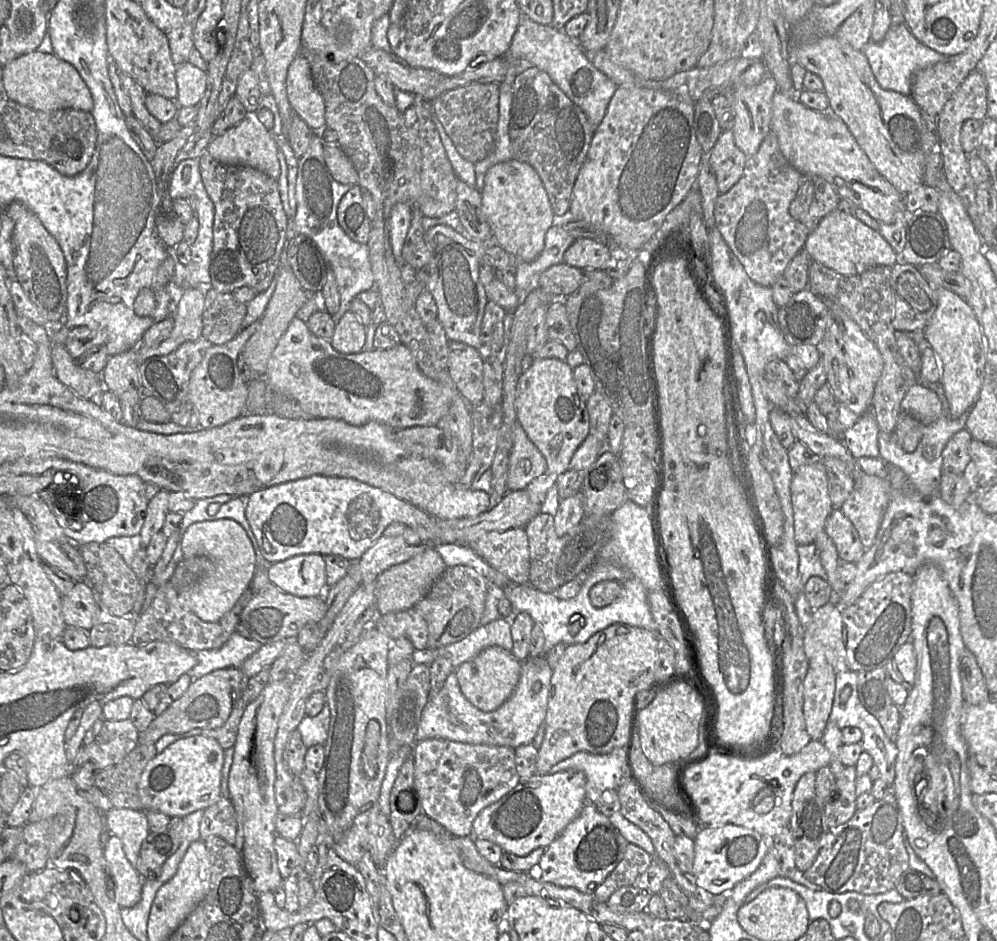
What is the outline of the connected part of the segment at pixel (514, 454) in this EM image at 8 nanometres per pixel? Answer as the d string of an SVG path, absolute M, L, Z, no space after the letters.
M516 421L513 431L513 447L509 457L507 477L508 491L525 490L546 470L546 460L529 440L522 426Z

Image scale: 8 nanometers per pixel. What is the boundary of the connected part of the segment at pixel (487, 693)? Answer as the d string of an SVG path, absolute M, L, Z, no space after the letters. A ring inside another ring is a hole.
M489 646L458 668L456 676L462 694L478 709L489 712L501 706L513 693L521 670L521 662L500 646Z

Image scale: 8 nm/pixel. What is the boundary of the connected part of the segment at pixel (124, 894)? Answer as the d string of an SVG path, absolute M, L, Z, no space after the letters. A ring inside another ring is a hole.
M109 835L104 846L108 888L110 881L115 889L113 898L121 908L131 908L141 899L143 878L125 856L121 840Z

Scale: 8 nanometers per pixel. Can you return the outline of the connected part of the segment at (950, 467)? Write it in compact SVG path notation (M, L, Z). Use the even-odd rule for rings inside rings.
M964 428L955 433L948 441L942 454L942 472L962 474L971 461L970 444L973 440L970 432Z

